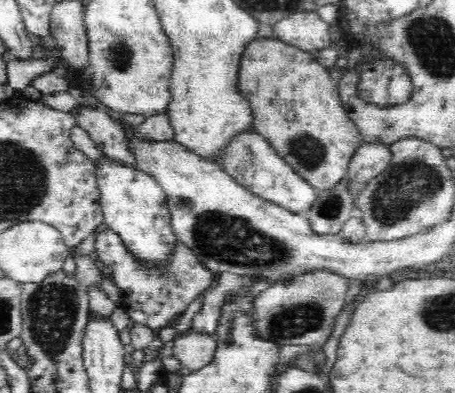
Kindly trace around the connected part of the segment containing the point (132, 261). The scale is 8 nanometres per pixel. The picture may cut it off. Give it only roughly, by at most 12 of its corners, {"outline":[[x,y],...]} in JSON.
{"outline":[[110,229],[96,235],[130,319],[176,321],[212,285],[180,240],[150,265]]}

